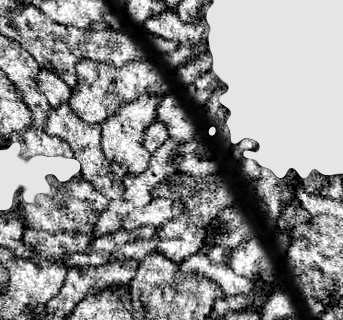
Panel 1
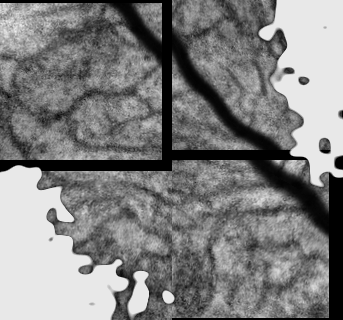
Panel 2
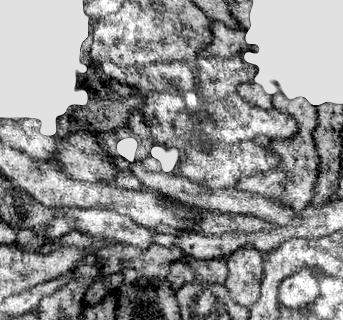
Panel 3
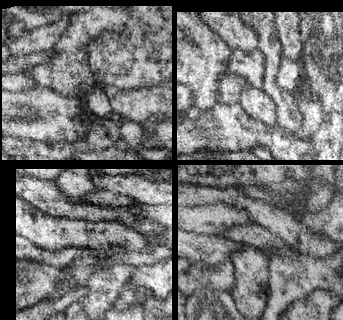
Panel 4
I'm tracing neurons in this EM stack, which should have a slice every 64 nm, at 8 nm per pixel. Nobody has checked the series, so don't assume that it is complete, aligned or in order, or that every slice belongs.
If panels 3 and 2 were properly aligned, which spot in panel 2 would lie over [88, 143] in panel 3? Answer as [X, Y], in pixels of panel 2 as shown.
[88, 106]

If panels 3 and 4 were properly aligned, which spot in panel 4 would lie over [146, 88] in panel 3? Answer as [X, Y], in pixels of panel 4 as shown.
[148, 109]

